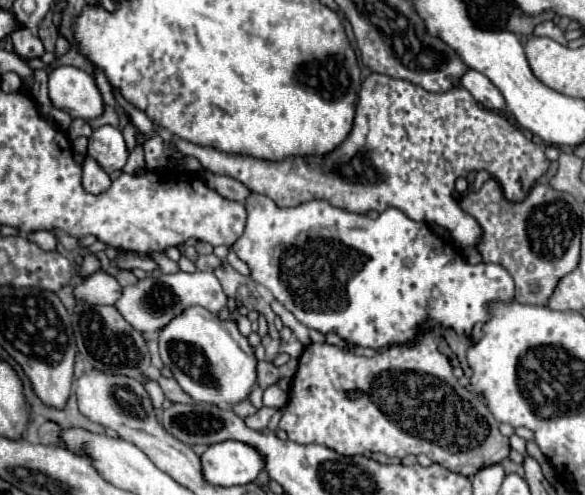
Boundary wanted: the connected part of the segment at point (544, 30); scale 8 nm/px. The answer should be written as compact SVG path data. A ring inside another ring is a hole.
M542 22L534 28L534 36L548 36L560 44L568 44L566 38L564 38L564 32L554 24L554 22Z

